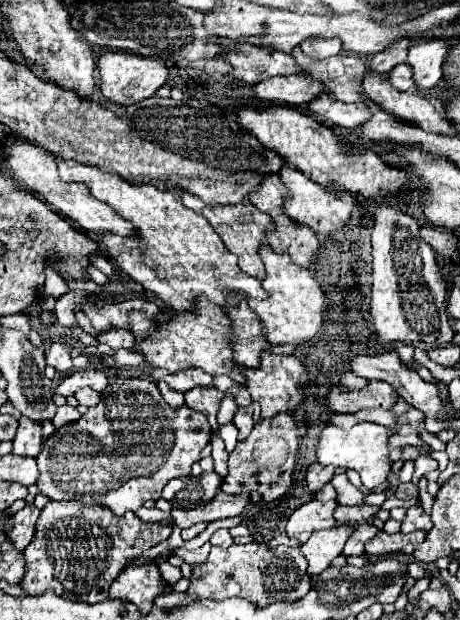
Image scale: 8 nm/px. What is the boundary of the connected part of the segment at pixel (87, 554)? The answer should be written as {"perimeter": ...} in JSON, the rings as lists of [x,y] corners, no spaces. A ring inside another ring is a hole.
{"perimeter":[[[48,502],[36,520],[36,534],[30,546],[22,552],[26,560],[26,574],[20,586],[30,596],[40,596],[46,590],[54,590],[62,598],[70,598],[76,602],[96,604],[108,598],[110,584],[116,576],[132,562],[132,558],[140,556],[148,548],[164,542],[172,534],[172,526],[142,522],[134,512],[126,512],[124,516],[114,516],[106,506],[82,506],[78,502]]]}

